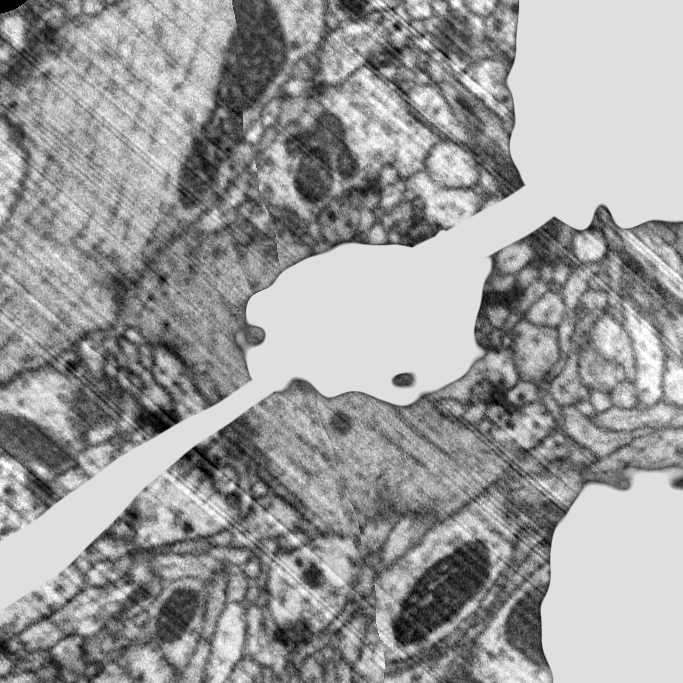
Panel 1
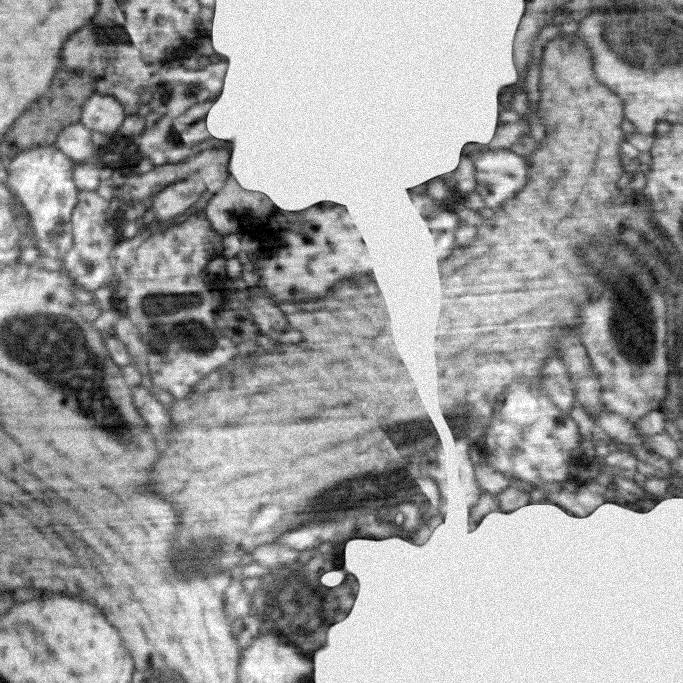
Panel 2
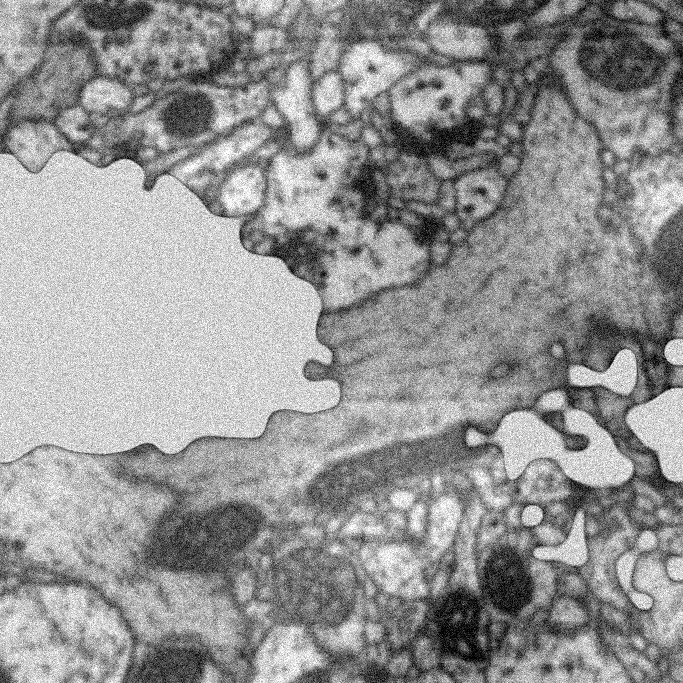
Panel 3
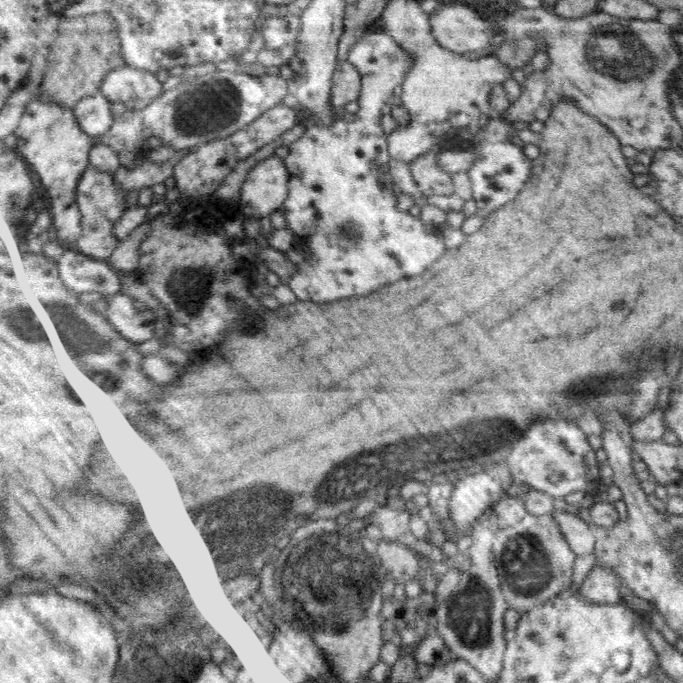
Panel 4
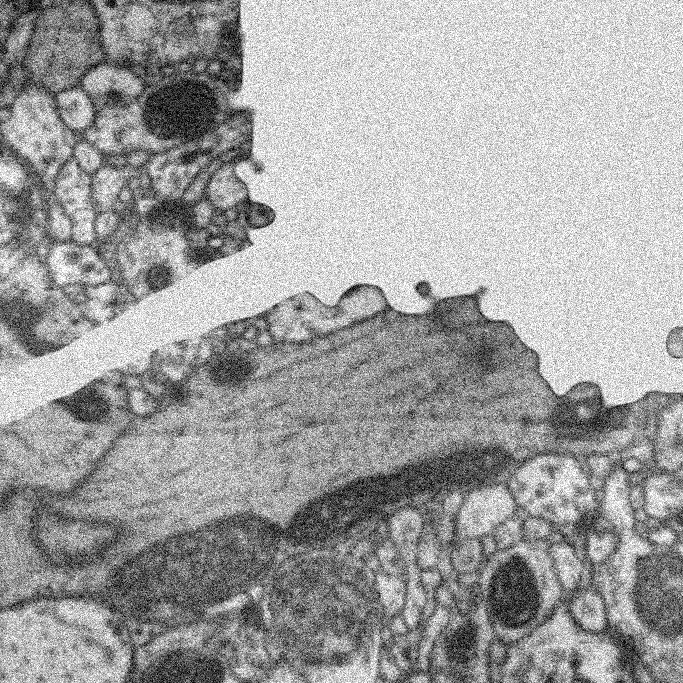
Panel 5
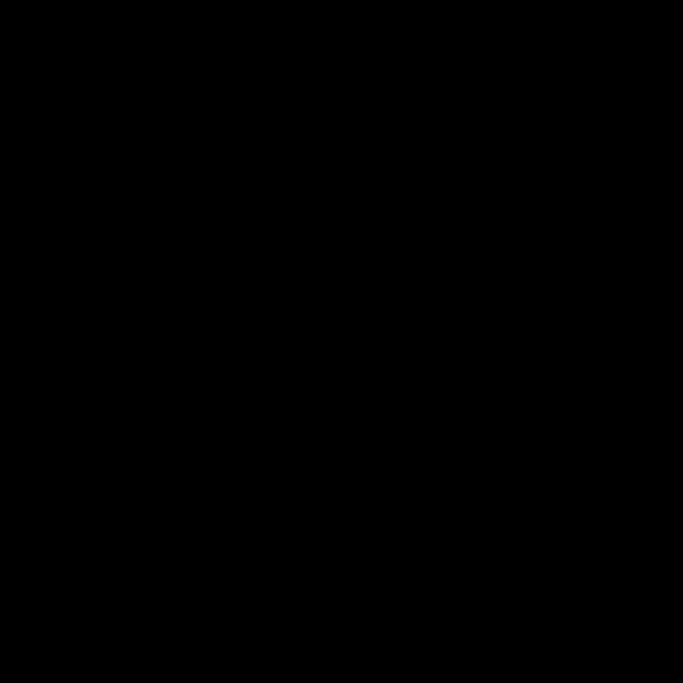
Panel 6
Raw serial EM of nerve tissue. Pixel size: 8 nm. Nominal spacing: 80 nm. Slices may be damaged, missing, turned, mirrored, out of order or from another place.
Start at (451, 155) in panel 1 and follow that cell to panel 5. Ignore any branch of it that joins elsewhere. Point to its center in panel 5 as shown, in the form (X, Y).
(233, 183)

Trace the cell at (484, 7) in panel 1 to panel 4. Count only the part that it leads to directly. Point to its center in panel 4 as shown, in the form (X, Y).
(138, 88)

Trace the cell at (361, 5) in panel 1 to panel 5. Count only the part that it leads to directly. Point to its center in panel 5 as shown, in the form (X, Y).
(28, 118)

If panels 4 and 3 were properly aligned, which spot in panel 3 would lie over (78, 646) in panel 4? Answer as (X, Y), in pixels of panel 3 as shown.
(92, 637)

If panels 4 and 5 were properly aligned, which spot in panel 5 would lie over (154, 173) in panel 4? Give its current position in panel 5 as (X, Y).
(132, 166)

